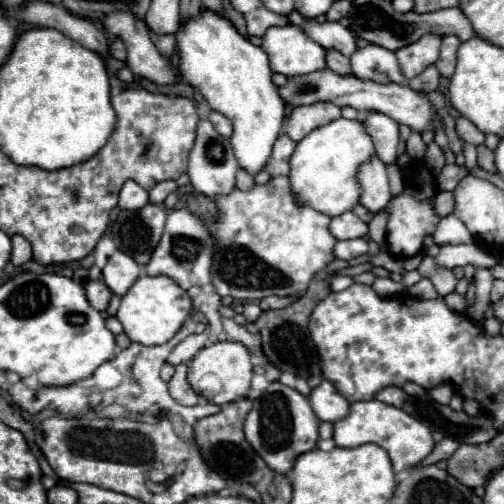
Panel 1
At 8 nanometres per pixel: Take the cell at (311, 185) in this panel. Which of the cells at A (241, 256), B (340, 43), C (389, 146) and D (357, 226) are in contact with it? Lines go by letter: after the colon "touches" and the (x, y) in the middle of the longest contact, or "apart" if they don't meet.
A: touches (304, 206)
B: apart
C: touches (368, 136)
D: touches (342, 213)

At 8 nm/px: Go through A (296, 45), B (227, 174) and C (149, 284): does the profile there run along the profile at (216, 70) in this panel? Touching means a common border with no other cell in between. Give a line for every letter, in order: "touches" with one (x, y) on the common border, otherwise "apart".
A: touches (267, 58)
B: touches (234, 153)
C: apart

